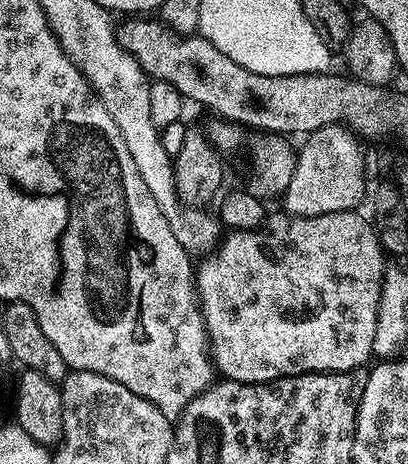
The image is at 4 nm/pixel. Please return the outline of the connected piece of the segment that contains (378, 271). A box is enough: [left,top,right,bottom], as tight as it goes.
[196,209,386,385]

